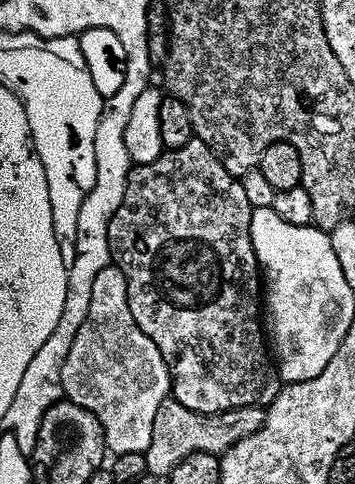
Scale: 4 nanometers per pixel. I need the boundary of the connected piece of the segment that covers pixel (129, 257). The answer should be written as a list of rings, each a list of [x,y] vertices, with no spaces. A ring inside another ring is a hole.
[[[194,138],[186,146],[182,146],[181,148],[170,148],[161,152],[158,158],[154,158],[154,162],[132,165],[132,169],[128,172],[128,177],[126,178],[126,194],[122,198],[122,206],[118,206],[118,210],[110,222],[110,230],[108,231],[108,245],[110,246],[110,254],[112,255],[112,264],[122,272],[126,280],[130,314],[134,316],[134,322],[138,324],[142,330],[142,334],[146,334],[146,338],[150,338],[150,342],[154,342],[154,346],[158,346],[158,350],[166,362],[170,377],[171,399],[182,402],[182,406],[186,406],[186,410],[194,410],[195,412],[206,414],[207,416],[219,416],[221,412],[225,412],[226,410],[234,410],[235,408],[250,406],[251,404],[267,406],[271,404],[273,398],[280,393],[280,389],[282,387],[282,381],[279,373],[277,372],[277,365],[274,363],[273,357],[270,355],[269,345],[266,343],[266,328],[262,323],[262,271],[259,262],[256,260],[254,242],[251,241],[252,210],[253,207],[250,204],[249,199],[246,198],[246,193],[243,190],[241,181],[237,179],[237,177],[231,176],[226,170],[226,166],[222,166],[222,162],[217,158],[217,156],[213,154],[200,140]],[[204,247],[208,250],[209,255],[204,252],[194,250],[194,248]]]

